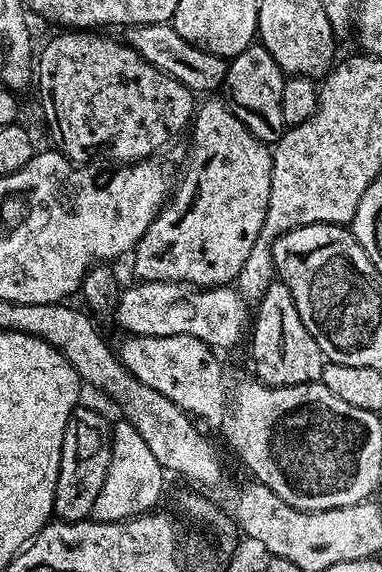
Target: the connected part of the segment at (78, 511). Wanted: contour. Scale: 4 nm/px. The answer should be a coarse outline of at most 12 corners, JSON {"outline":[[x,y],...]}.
{"outline":[[75,408],[64,430],[54,516],[90,516],[112,462],[109,419]]}

